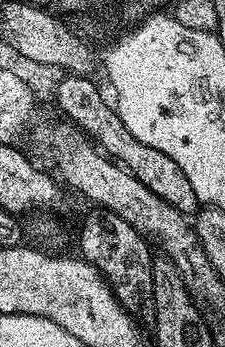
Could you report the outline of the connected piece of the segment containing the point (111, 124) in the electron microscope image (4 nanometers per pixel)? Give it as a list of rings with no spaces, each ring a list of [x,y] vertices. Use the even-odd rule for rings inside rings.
[[[65,74],[63,76],[54,96],[54,103],[60,106],[60,111],[64,114],[63,118],[75,127],[79,127],[105,155],[127,167],[135,179],[142,181],[142,185],[150,189],[150,193],[154,193],[162,201],[175,207],[181,215],[191,216],[197,210],[198,200],[193,186],[183,175],[177,162],[172,161],[161,150],[144,145],[137,137],[132,136],[130,130],[126,129],[119,119],[115,106],[109,100],[107,103],[100,96],[99,89],[92,82],[91,78],[83,75]]]

